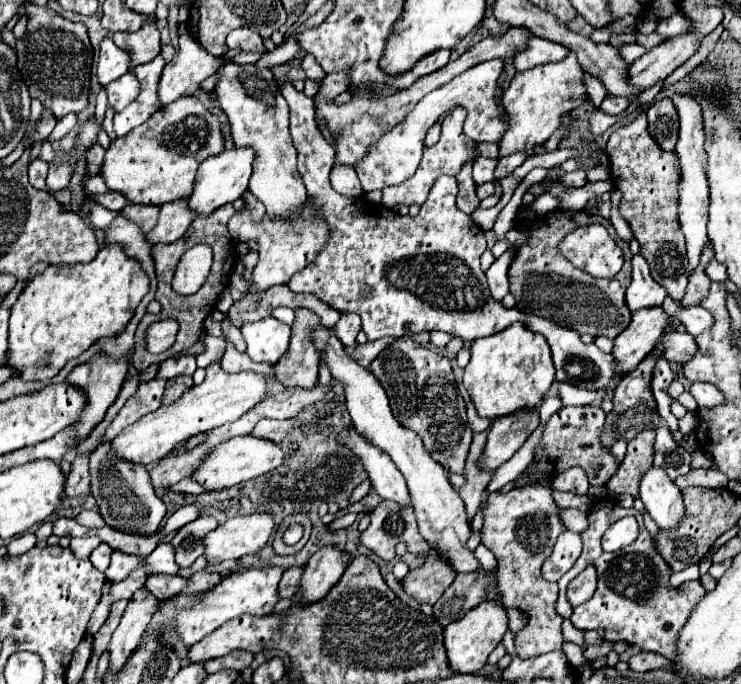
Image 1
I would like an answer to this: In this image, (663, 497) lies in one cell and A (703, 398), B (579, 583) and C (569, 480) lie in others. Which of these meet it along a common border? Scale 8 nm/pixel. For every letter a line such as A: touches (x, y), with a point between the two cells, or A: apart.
A: apart
B: apart
C: apart

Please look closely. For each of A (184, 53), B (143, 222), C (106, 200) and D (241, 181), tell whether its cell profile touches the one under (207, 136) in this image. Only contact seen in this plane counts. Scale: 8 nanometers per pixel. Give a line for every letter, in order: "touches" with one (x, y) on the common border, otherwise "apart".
A: touches (178, 98)
B: touches (143, 204)
C: touches (121, 194)
D: touches (198, 168)

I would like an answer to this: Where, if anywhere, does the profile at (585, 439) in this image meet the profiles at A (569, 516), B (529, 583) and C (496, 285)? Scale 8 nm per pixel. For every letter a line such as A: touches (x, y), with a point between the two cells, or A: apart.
A: apart
B: touches (525, 486)
C: apart

